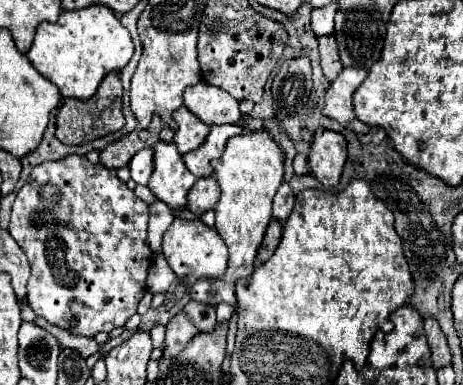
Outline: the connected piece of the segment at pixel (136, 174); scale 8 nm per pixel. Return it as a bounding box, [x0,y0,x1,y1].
[129,147,153,185]

